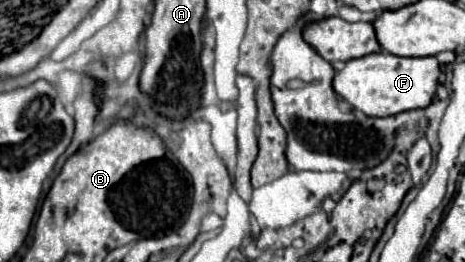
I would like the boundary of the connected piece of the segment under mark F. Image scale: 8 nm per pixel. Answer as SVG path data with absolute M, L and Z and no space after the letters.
M372 52L352 58L336 72L332 86L336 94L346 100L354 110L366 116L394 116L414 108L426 108L432 102L438 86L440 64L436 58L400 58L388 52Z

